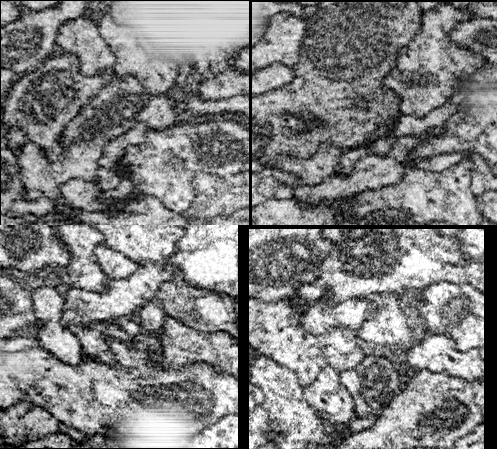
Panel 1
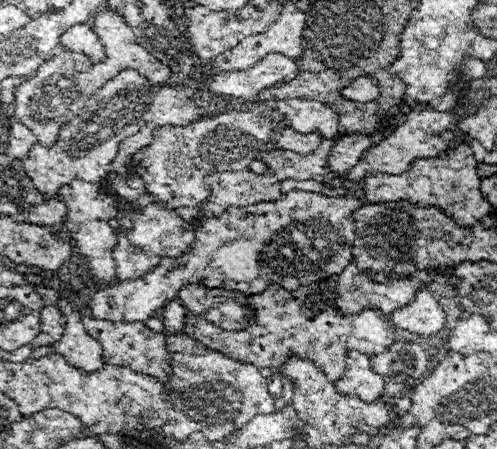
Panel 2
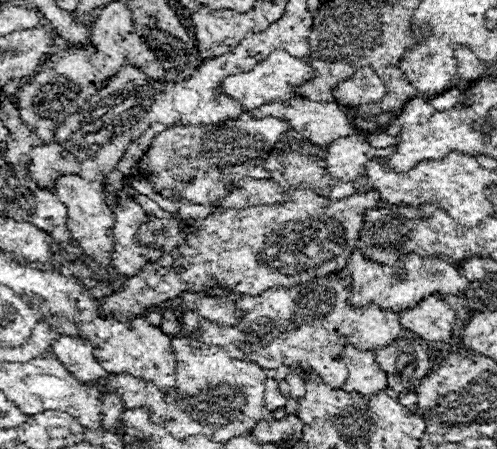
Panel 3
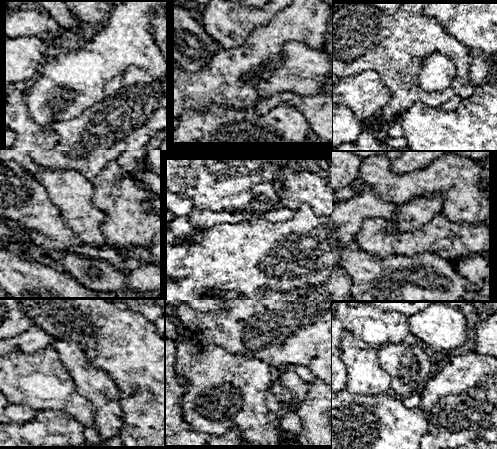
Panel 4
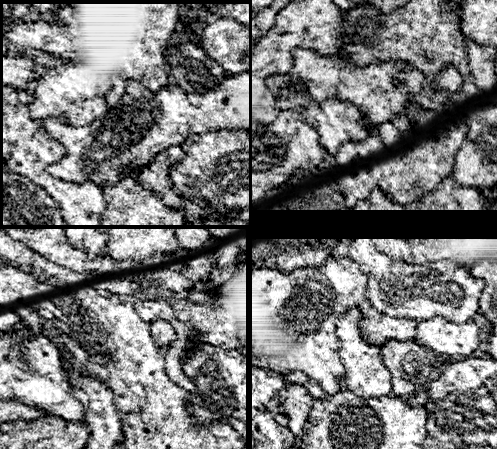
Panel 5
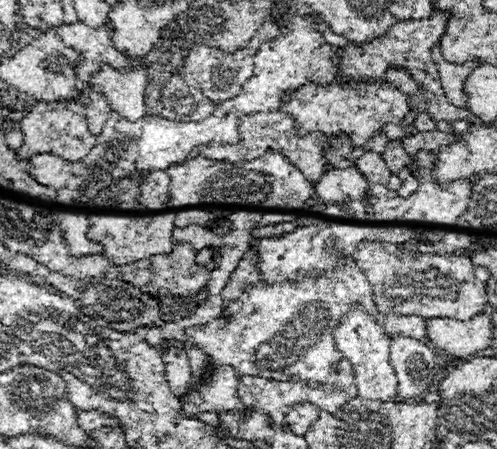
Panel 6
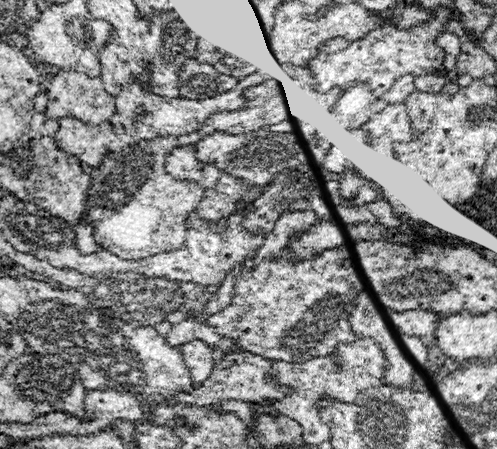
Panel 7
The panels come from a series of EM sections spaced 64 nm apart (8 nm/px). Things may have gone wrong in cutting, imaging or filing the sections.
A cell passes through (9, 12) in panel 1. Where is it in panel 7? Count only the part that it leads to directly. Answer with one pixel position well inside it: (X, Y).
(71, 37)

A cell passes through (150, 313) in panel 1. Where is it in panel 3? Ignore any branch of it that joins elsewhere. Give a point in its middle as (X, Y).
(171, 327)

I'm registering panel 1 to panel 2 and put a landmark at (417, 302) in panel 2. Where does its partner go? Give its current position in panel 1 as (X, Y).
(393, 318)

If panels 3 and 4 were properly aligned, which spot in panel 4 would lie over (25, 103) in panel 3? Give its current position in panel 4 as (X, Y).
(31, 105)

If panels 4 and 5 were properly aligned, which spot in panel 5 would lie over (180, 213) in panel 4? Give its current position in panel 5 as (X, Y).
(186, 220)

